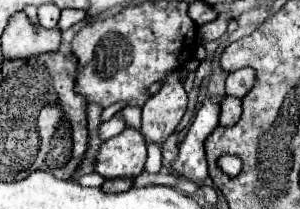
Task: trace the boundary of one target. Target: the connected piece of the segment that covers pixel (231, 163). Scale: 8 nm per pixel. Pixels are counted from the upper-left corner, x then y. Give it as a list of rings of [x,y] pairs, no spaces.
[[[226,154],[226,156],[220,158],[220,168],[222,168],[228,176],[238,176],[240,170],[242,170],[242,160],[240,160],[238,156]]]

